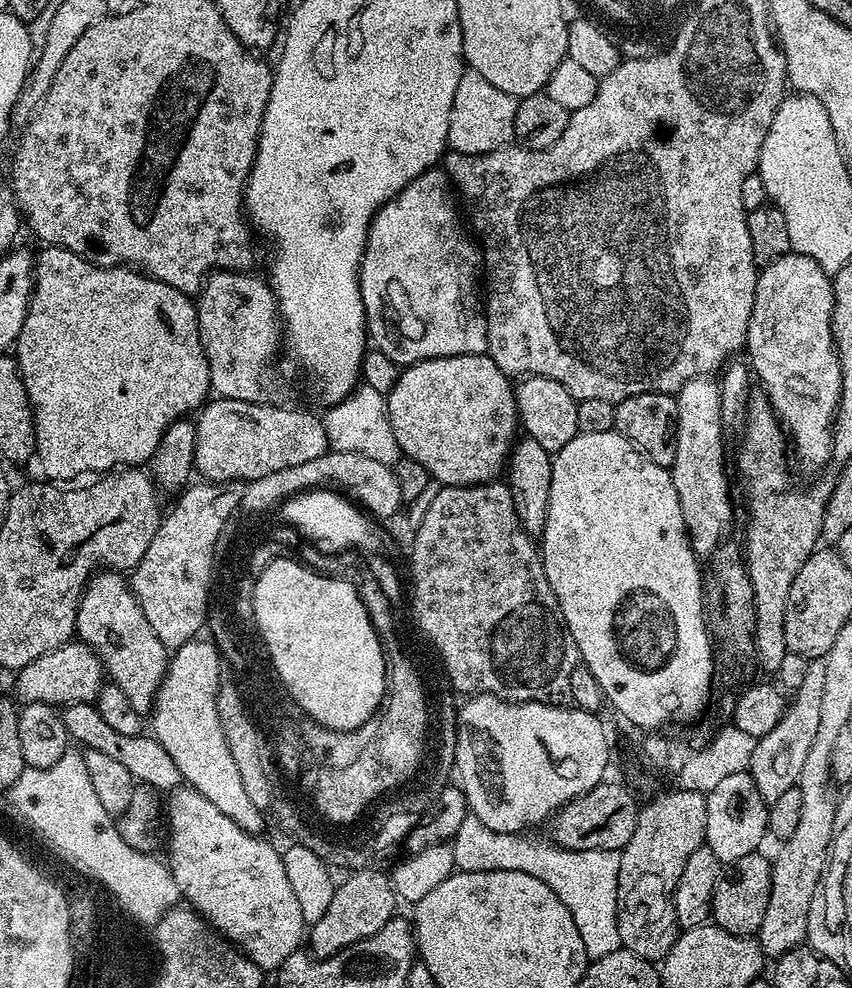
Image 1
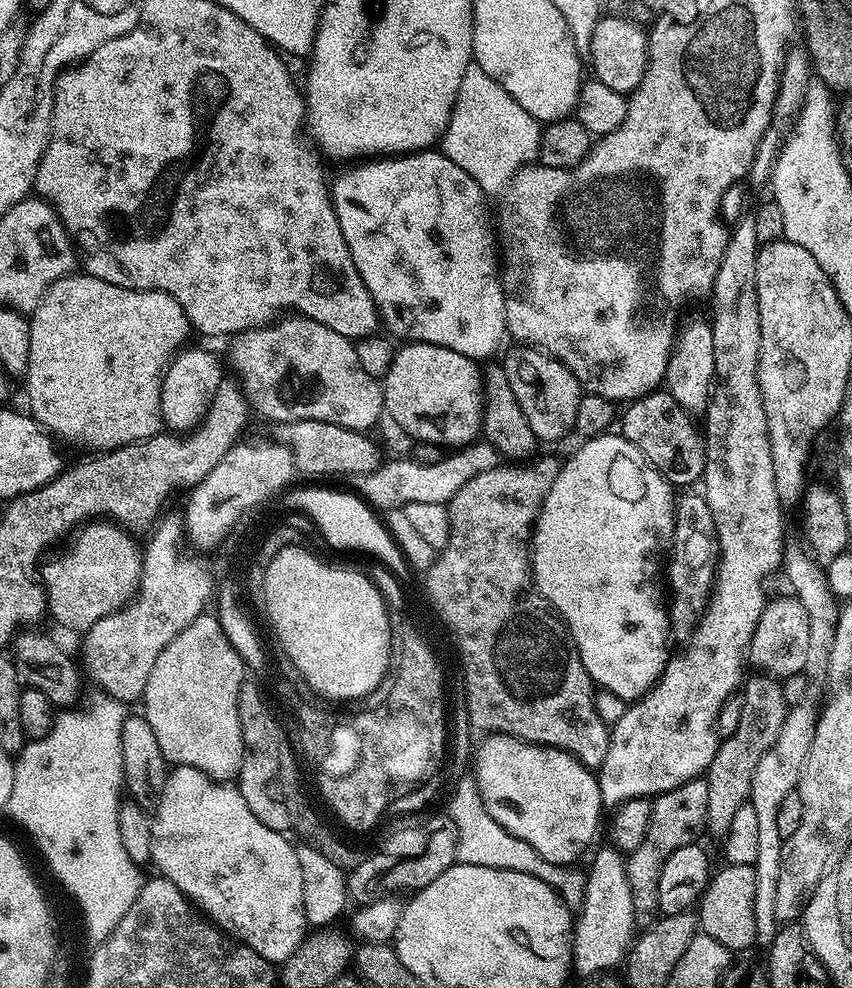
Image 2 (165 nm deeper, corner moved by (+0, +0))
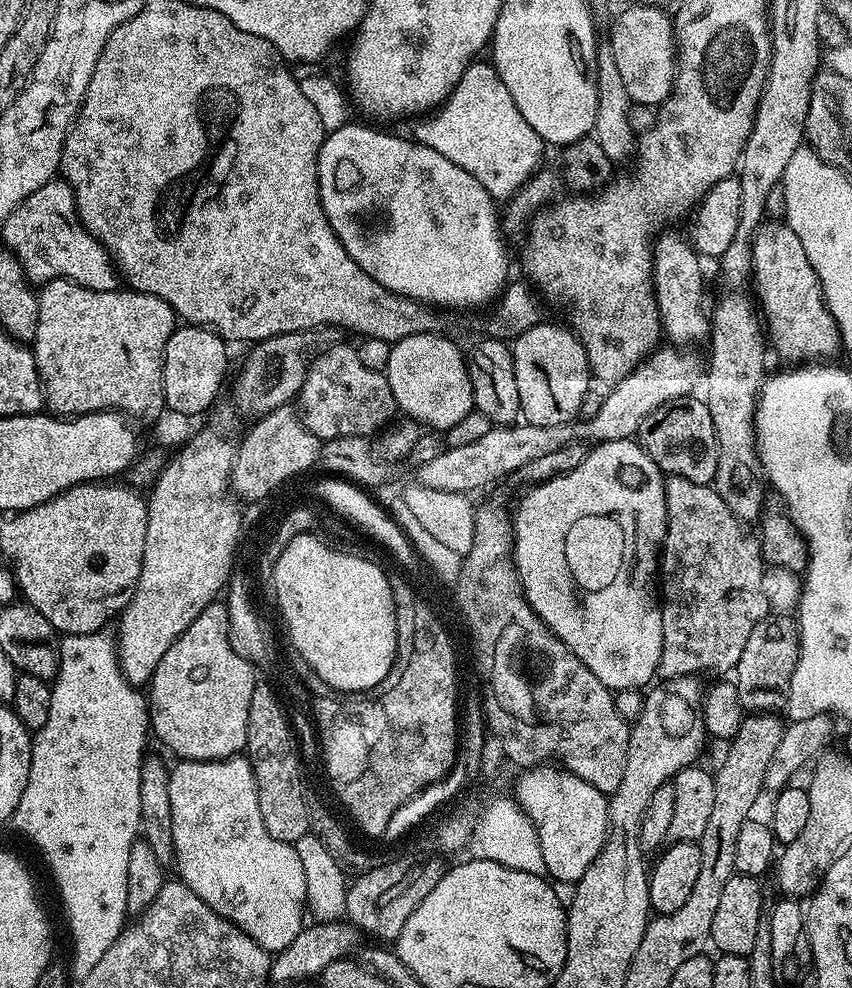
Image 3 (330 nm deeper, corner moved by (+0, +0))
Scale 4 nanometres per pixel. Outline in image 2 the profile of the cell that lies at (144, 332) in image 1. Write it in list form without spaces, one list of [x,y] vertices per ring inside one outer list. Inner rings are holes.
[[[69,274],[61,280],[56,280],[44,292],[40,305],[30,313],[28,325],[30,326],[30,362],[26,373],[28,380],[28,404],[30,415],[45,432],[51,434],[57,441],[65,440],[76,448],[93,448],[96,454],[112,451],[134,442],[142,442],[151,436],[161,435],[162,421],[160,419],[160,391],[164,381],[164,372],[172,362],[172,357],[185,347],[190,325],[182,306],[170,298],[165,292],[147,292],[114,286],[110,282],[102,282],[102,278],[94,278],[87,274]]]

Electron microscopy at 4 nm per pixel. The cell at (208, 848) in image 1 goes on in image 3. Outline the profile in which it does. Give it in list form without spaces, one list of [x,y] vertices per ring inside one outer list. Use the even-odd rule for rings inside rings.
[[[244,754],[230,756],[226,760],[181,759],[177,764],[180,765],[176,769],[173,767],[168,773],[168,789],[170,790],[170,810],[174,822],[175,865],[177,870],[180,870],[178,874],[182,883],[190,890],[194,890],[194,894],[198,894],[198,898],[202,898],[202,902],[206,902],[206,906],[210,906],[210,910],[214,910],[222,918],[226,918],[231,924],[238,926],[247,936],[254,938],[254,942],[258,942],[258,946],[262,946],[264,952],[277,954],[290,945],[290,942],[297,938],[299,932],[306,927],[306,920],[304,920],[304,916],[306,917],[306,874],[302,874],[302,862],[298,862],[295,847],[286,842],[278,842],[278,838],[270,838],[270,834],[266,830],[266,822],[262,822],[262,810],[258,810],[258,790],[252,764]]]

